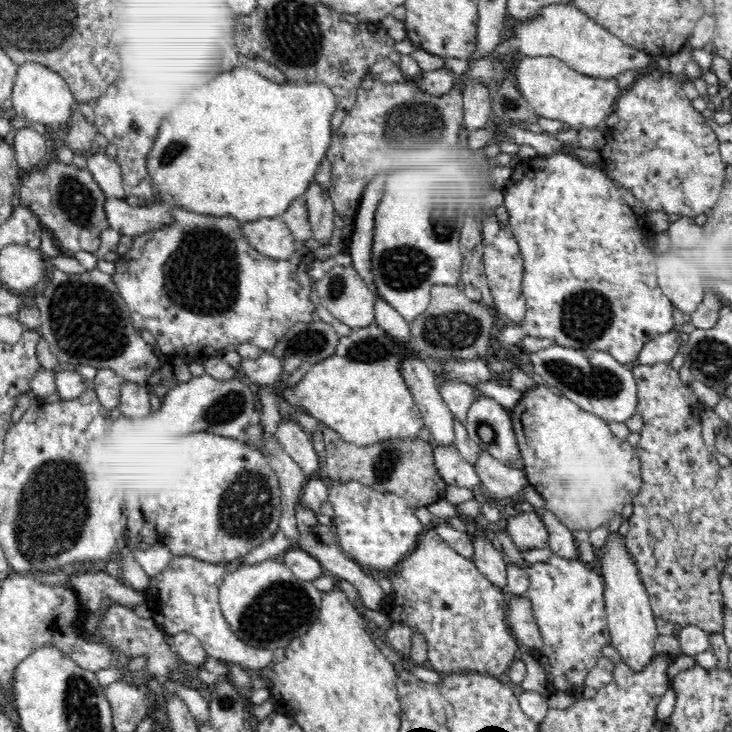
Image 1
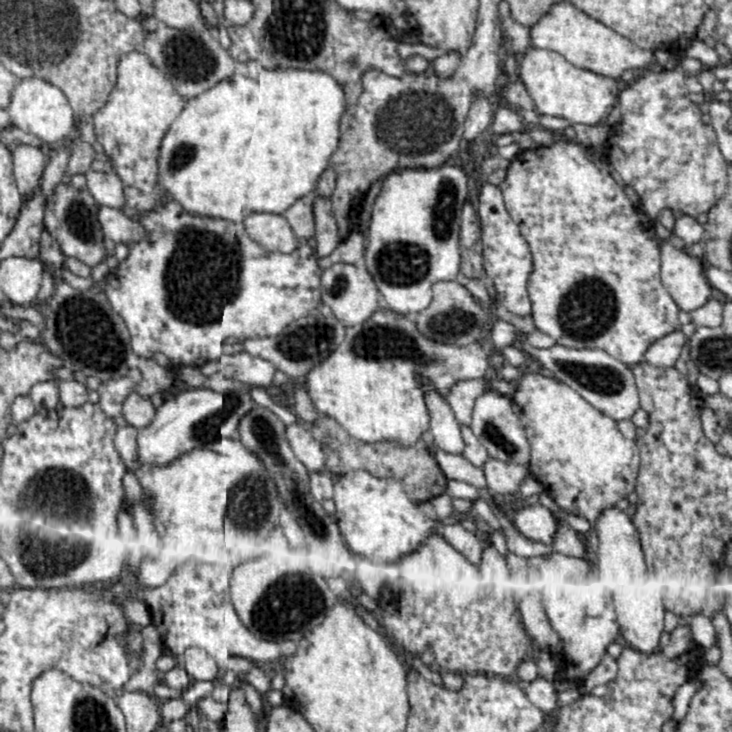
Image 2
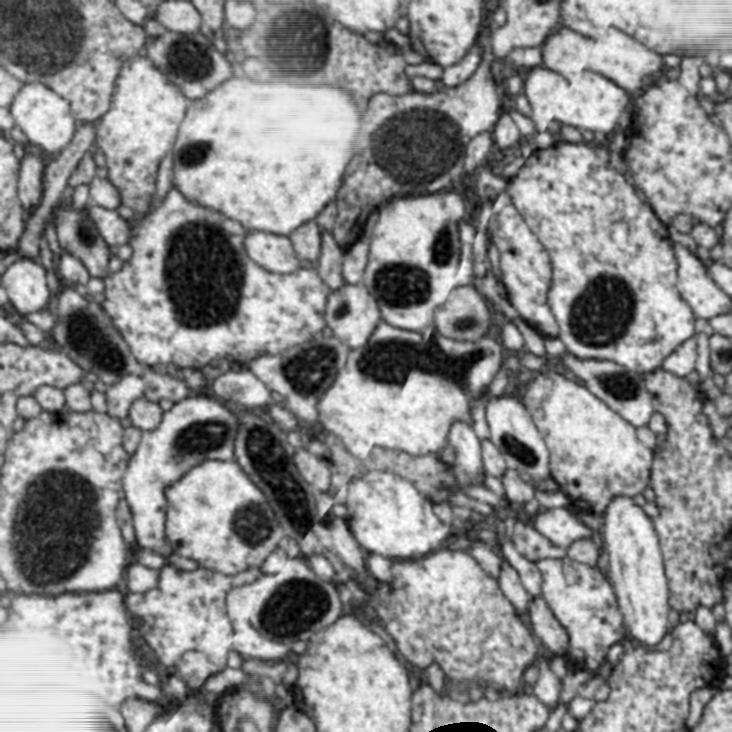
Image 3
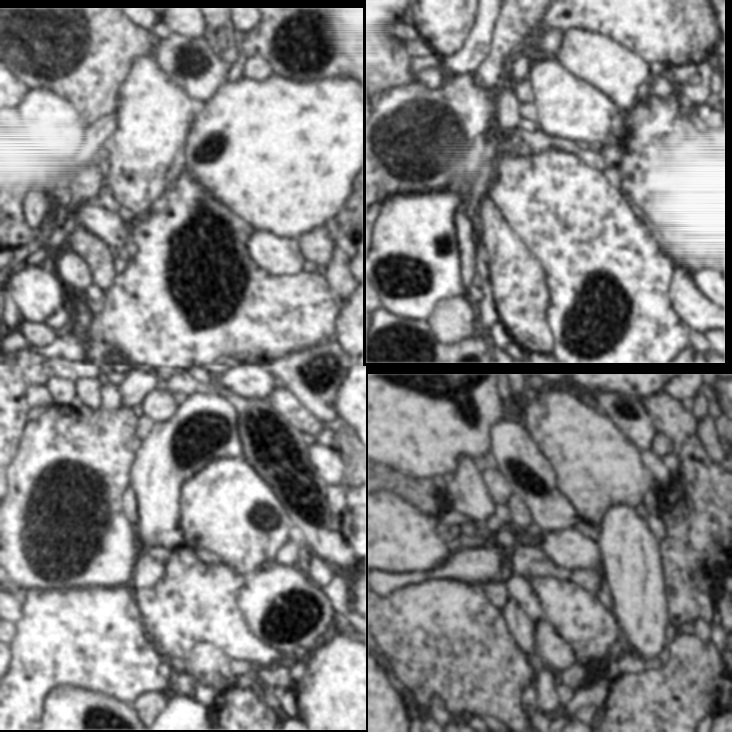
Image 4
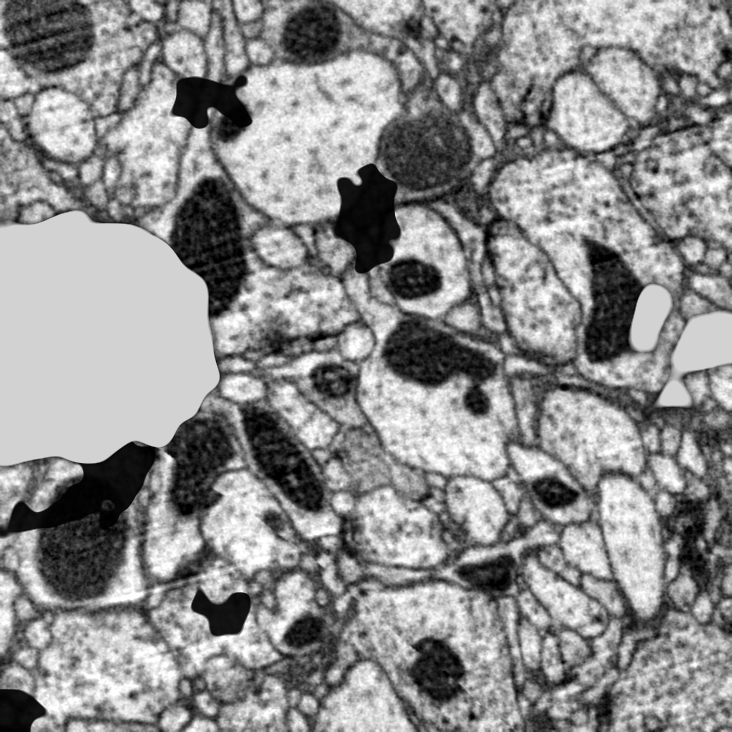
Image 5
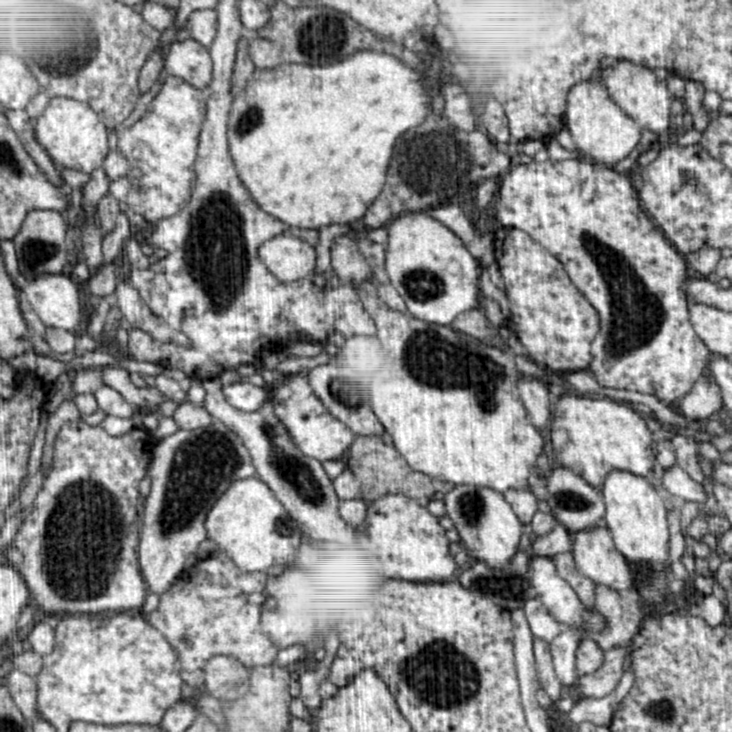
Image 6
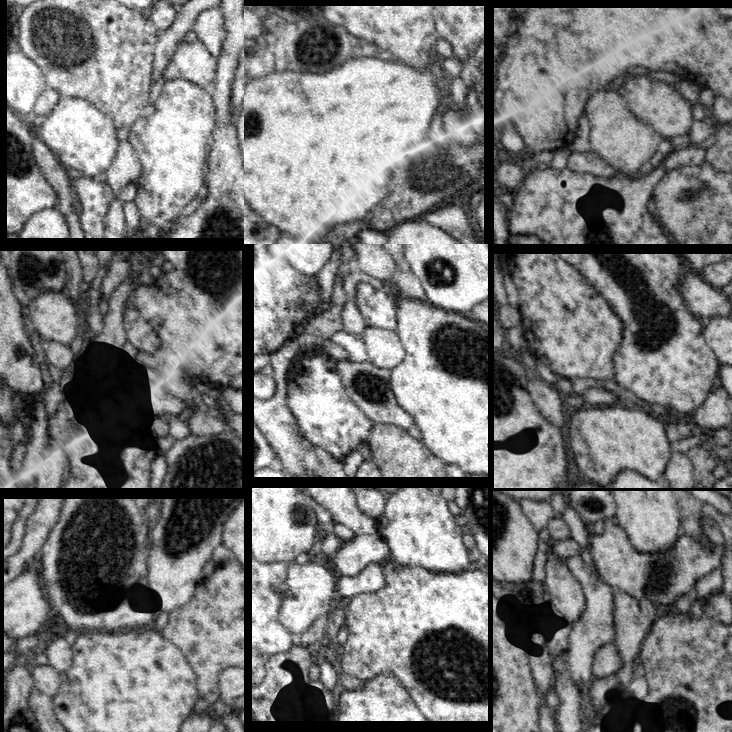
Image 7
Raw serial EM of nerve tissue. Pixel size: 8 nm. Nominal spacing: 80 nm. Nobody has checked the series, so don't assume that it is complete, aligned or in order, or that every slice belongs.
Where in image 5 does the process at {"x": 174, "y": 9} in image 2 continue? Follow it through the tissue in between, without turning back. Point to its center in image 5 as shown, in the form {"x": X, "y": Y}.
{"x": 195, "y": 16}

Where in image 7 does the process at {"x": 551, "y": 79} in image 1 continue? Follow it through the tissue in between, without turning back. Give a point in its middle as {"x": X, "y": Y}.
{"x": 618, "y": 137}

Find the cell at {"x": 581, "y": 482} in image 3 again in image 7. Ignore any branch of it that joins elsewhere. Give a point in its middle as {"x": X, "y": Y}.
{"x": 604, "y": 440}

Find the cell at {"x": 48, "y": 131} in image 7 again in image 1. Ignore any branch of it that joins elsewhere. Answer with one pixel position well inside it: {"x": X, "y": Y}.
{"x": 40, "y": 96}

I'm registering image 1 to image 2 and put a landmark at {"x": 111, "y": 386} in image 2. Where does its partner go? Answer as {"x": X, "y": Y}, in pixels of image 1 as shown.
{"x": 115, "y": 378}

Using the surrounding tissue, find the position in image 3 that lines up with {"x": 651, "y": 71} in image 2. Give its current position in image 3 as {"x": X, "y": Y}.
{"x": 660, "y": 71}

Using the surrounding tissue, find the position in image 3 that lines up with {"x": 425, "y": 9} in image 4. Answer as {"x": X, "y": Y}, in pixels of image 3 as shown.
{"x": 427, "y": 21}

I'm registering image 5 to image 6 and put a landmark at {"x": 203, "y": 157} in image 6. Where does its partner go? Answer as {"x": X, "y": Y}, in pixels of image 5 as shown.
{"x": 198, "y": 153}

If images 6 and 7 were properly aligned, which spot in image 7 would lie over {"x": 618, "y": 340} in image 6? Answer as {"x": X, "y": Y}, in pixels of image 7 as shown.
{"x": 627, "y": 347}

